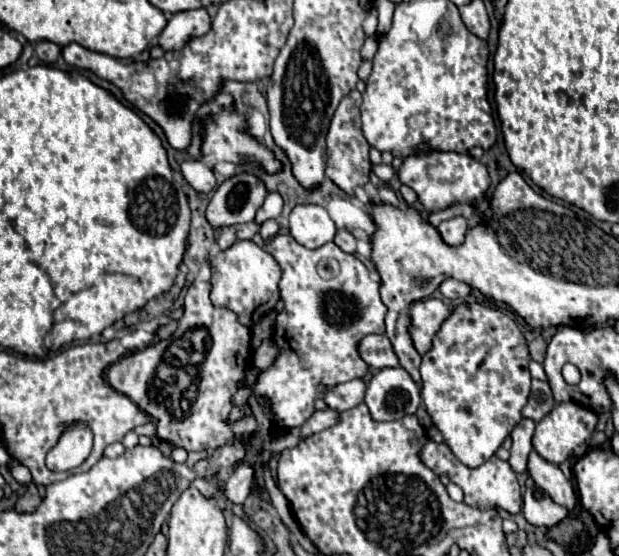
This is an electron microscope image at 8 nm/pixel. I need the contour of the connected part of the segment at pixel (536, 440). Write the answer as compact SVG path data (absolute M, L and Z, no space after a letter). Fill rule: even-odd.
M571 402L557 404L541 422L537 422L535 436L533 436L533 448L547 462L561 464L573 454L575 448L579 448L579 446L583 446L583 444L587 444L591 440L595 424L597 424L597 414L591 412L589 408L583 408L583 406L571 404Z

